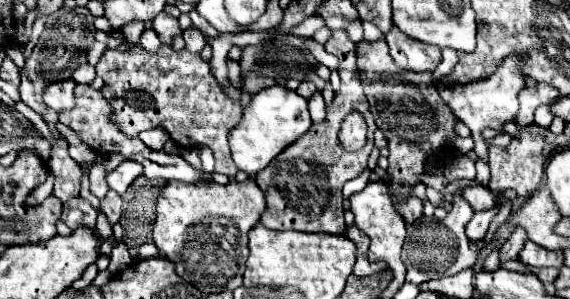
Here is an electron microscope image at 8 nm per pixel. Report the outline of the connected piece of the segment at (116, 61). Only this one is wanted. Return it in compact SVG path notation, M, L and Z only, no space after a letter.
M123 43L117 49L107 49L97 63L97 75L105 81L105 85L113 87L113 97L109 99L113 109L113 123L125 131L125 135L139 135L141 131L161 127L165 129L171 139L181 147L193 145L207 145L215 153L215 171L223 175L235 175L237 165L231 159L229 135L233 127L241 121L241 107L239 101L231 101L225 97L221 87L217 85L209 63L199 55L187 49L175 51L171 47L161 47L157 53L147 53L137 45Z

